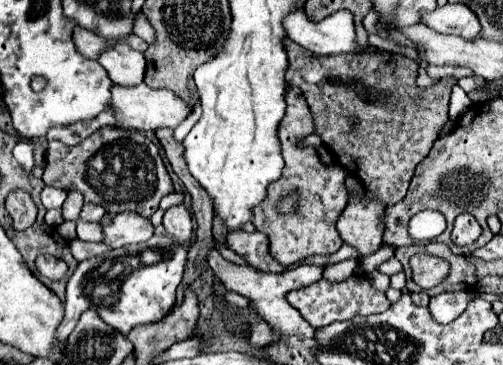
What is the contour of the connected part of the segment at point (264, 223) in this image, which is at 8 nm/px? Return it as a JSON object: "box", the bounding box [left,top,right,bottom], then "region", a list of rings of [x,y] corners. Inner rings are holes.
{"box":[254,86,348,266],"region":[[[292,86],[288,90],[286,104],[288,104],[286,116],[280,122],[280,144],[286,162],[282,170],[282,178],[276,184],[268,186],[268,198],[254,212],[254,226],[270,238],[270,254],[282,266],[290,266],[294,262],[306,260],[316,254],[320,256],[334,254],[344,244],[336,230],[336,220],[348,206],[348,192],[344,188],[344,180],[346,180],[344,168],[322,164],[316,154],[316,148],[312,146],[308,148],[298,146],[300,140],[304,140],[314,132],[312,112],[298,86]],[[292,192],[296,192],[298,196],[296,212],[288,212],[288,214],[278,212],[276,208],[278,202]]]}

